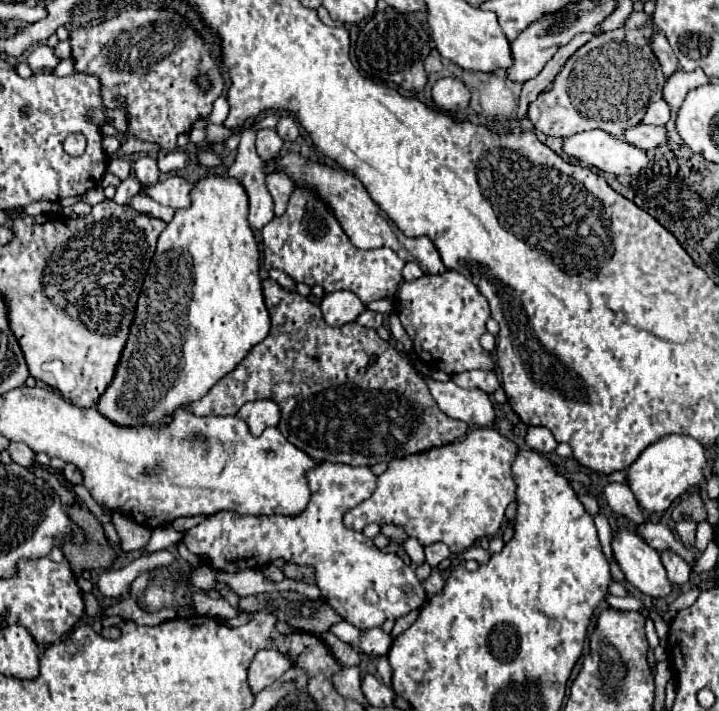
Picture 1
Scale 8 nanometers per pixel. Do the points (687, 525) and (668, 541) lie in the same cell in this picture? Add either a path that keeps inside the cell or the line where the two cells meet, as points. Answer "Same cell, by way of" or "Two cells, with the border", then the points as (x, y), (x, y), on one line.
Two cells, with the border (673, 531), (677, 535), (678, 539), (680, 539), (680, 541), (683, 544), (685, 544), (685, 546), (688, 546), (690, 549), (693, 549)

